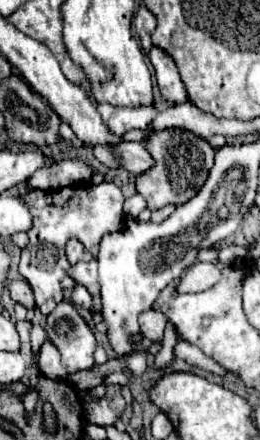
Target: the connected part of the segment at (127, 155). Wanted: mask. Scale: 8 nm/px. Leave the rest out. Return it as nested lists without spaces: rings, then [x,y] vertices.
[[[123,141],[123,143],[115,145],[113,149],[115,149],[113,155],[119,159],[121,167],[127,169],[133,175],[141,175],[141,173],[149,171],[155,165],[155,161],[151,159],[151,153],[147,151],[147,147],[143,143]]]

